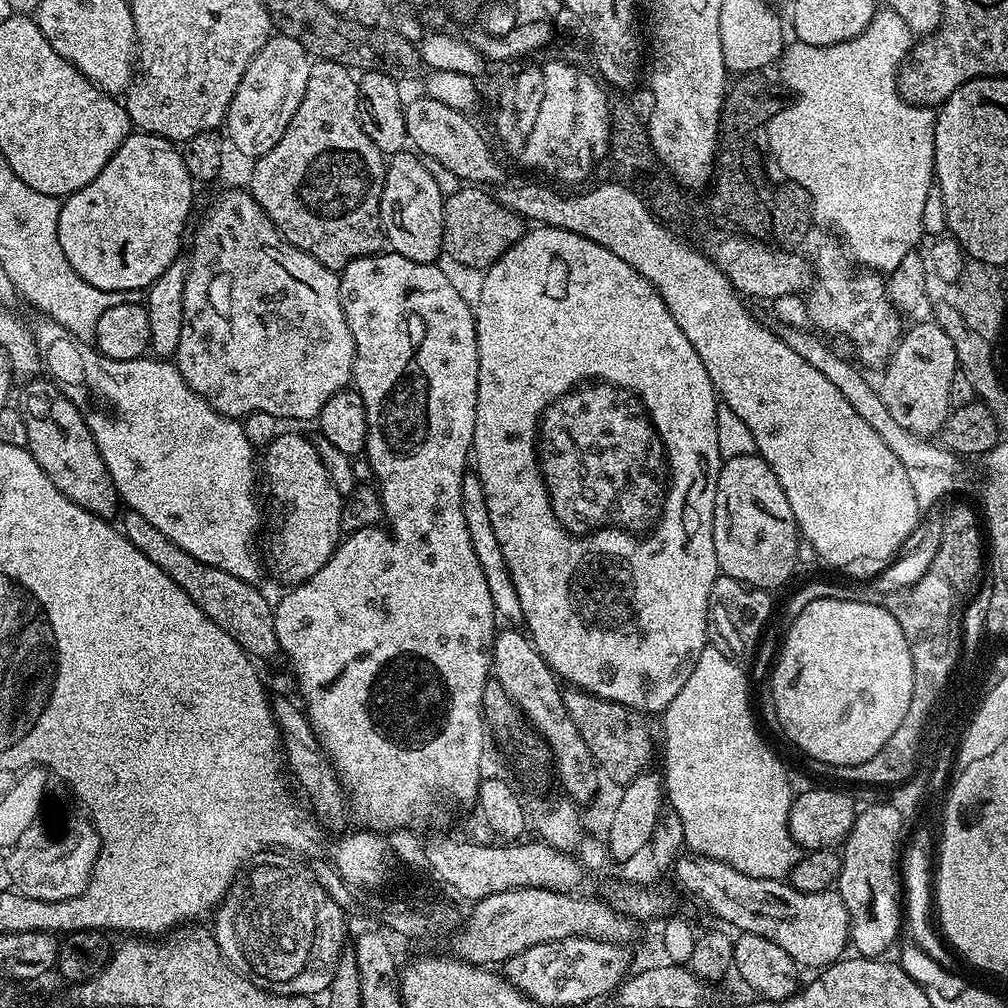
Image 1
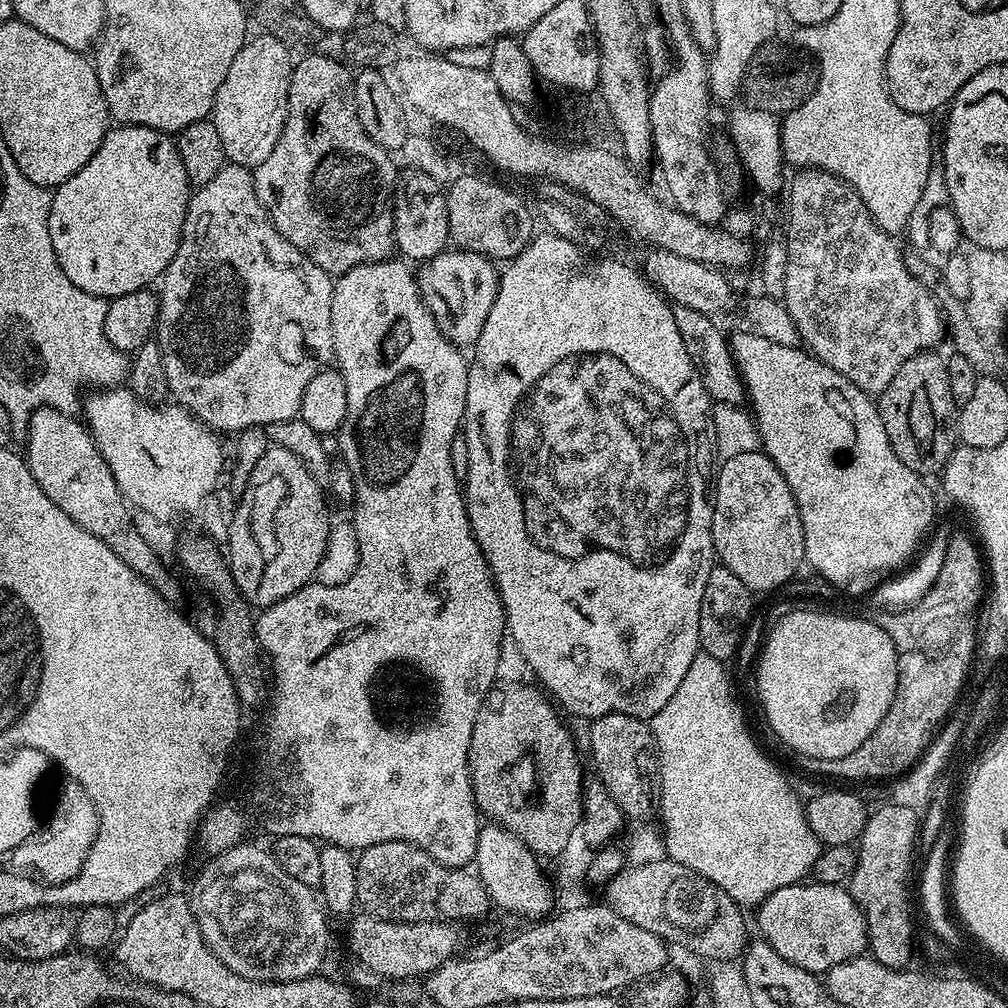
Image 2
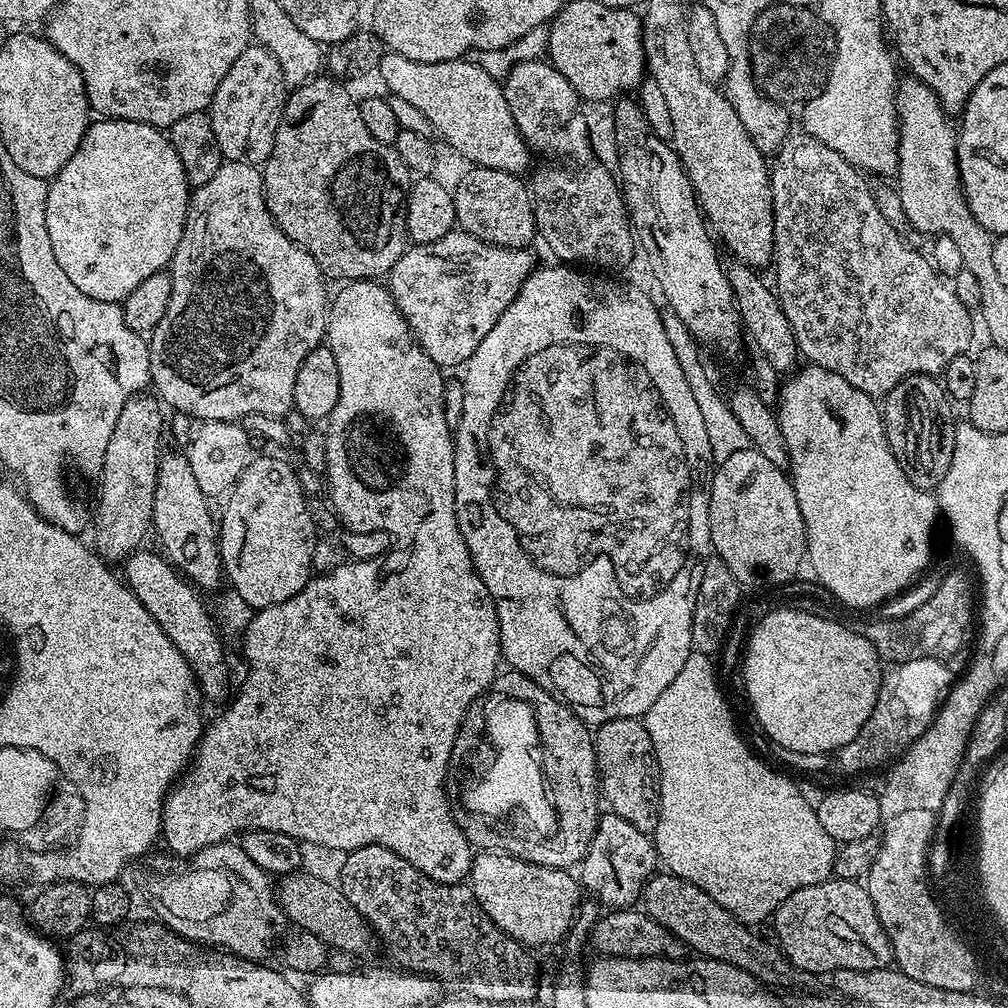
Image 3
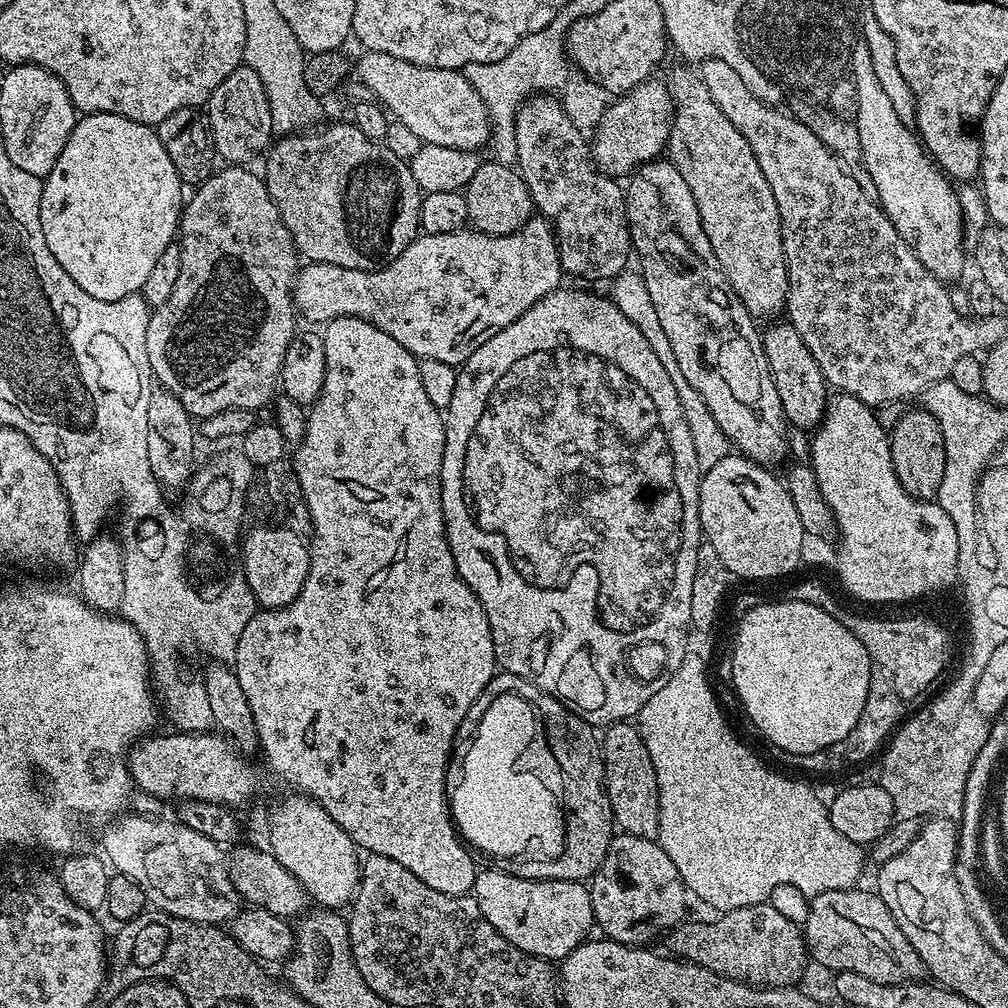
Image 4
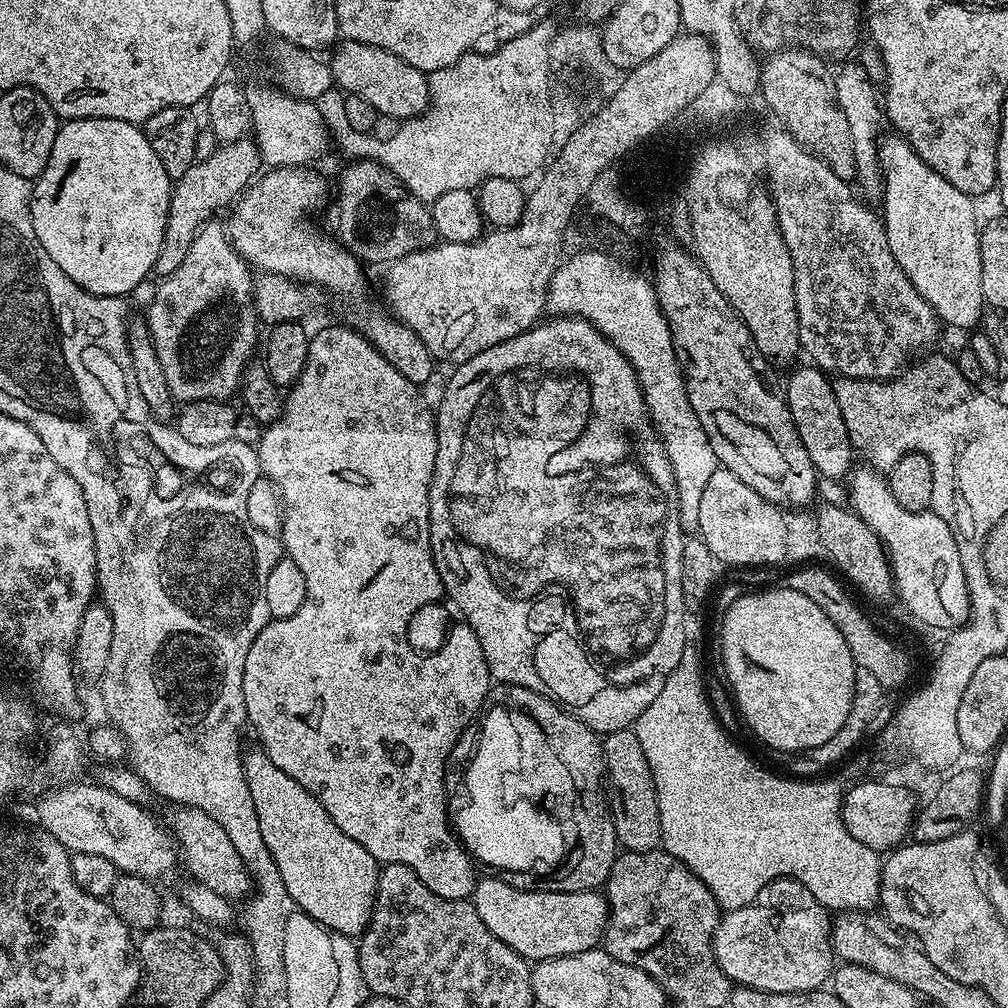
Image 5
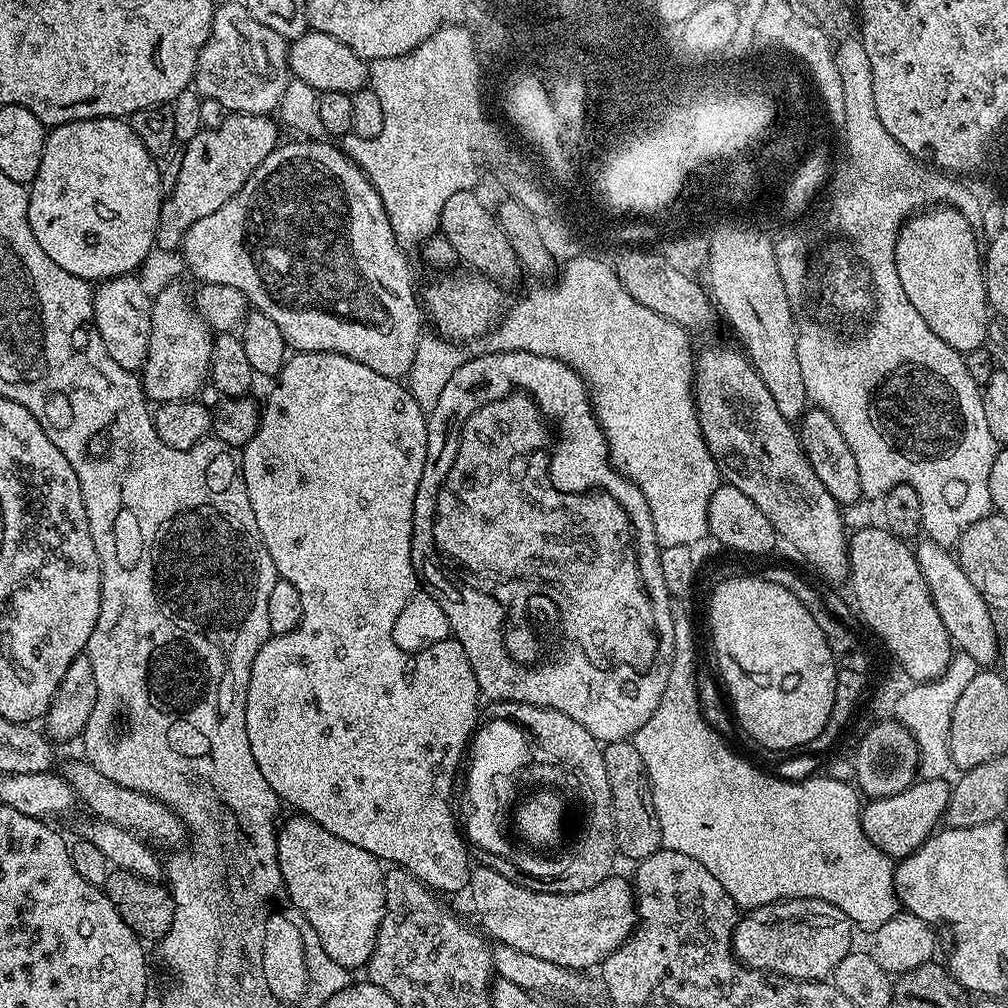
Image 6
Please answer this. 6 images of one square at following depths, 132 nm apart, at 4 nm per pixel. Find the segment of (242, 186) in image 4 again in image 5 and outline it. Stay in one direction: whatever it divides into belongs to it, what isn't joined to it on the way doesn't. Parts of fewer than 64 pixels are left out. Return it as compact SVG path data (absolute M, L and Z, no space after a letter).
M216 223L205 224L196 233L182 266L178 266L174 274L159 281L160 289L155 289L152 302L146 308L146 323L156 347L158 362L162 362L162 374L166 374L168 388L180 402L227 401L228 395L239 389L244 379L244 370L253 359L252 351L256 348L258 317L252 298L254 272L248 261L236 252L225 225Z

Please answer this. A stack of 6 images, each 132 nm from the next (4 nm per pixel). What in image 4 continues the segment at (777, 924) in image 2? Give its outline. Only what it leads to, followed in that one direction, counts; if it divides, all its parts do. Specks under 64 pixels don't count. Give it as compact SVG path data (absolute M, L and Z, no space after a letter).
M857 886L846 890L826 890L822 894L811 897L808 917L802 920L804 942L808 945L808 955L824 968L829 968L832 974L837 972L853 972L862 974L862 978L870 978L870 982L879 984L911 984L925 979L926 969L922 958L918 958L918 950L910 946L906 934L894 922L894 914L882 902L882 898L872 890L863 892L863 887Z

